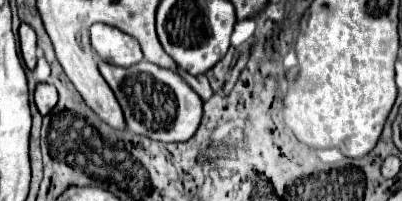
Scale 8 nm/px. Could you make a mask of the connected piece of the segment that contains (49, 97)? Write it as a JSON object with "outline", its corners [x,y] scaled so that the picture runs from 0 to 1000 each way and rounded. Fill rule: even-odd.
{"outline":[[[95,413],[90,453],[85,453],[85,502],[90,502],[90,532],[95,532],[95,552],[104,572],[124,562],[124,542],[144,502],[144,463],[139,463],[134,423],[124,423],[124,413]]]}

